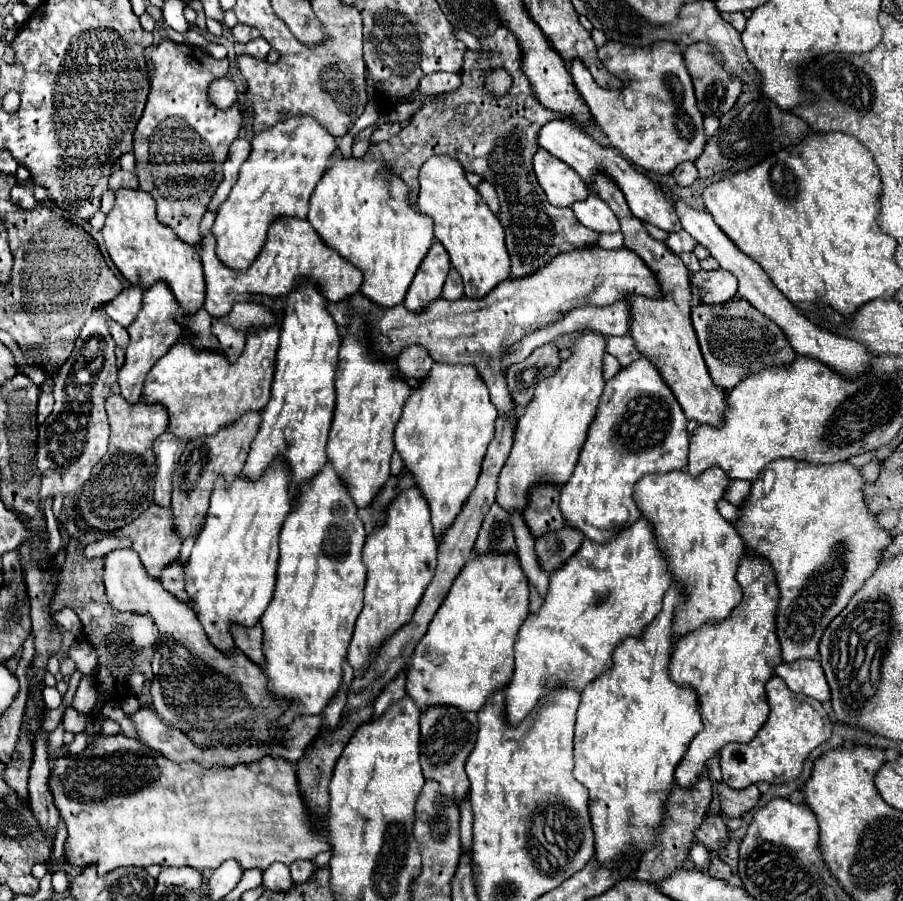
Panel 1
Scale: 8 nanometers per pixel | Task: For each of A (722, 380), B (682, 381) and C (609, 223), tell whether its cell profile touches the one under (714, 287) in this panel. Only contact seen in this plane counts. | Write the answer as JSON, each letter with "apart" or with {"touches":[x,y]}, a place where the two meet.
{"A":{"touches":[715,303]},"B":{"touches":[690,286]},"C":"apart"}

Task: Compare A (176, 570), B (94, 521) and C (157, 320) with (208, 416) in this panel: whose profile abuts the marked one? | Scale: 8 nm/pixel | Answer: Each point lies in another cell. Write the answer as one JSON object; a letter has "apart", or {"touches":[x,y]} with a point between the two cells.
{"A":"apart","B":{"touches":[162,406]},"C":{"touches":[154,364]}}

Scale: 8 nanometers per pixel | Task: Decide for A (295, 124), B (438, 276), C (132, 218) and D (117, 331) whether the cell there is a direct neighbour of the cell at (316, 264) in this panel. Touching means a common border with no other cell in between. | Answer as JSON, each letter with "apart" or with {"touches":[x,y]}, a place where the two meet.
{"A":{"touches":[260,249]},"B":"apart","C":{"touches":[203,277]},"D":"apart"}

